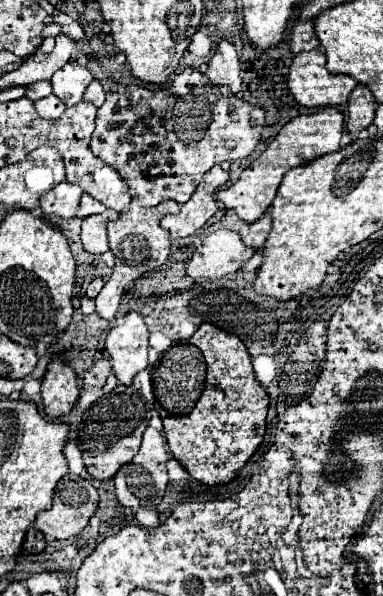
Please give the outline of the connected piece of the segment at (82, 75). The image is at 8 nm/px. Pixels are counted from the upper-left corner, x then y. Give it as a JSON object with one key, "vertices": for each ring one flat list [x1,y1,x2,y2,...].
{"vertices":[[69,61,65,67,61,67,51,83,53,83,53,93,65,103,65,105,75,105,83,99,83,93,87,85,93,81,93,75,89,69,77,65,75,61]]}

